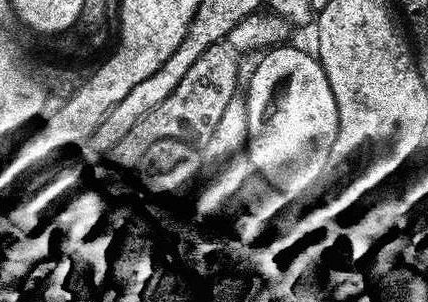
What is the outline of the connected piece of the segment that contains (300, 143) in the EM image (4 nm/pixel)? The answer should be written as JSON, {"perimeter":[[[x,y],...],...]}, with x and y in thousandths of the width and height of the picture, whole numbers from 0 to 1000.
{"perimeter":[[[640,152],[607,189],[582,252],[582,295],[568,305],[577,351],[577,430],[582,434],[582,536],[621,609],[638,609],[652,629],[696,656],[722,636],[750,596],[759,566],[771,566],[773,497],[787,454],[792,377],[783,311],[764,272],[764,245],[738,182],[710,172],[703,159]]]}

